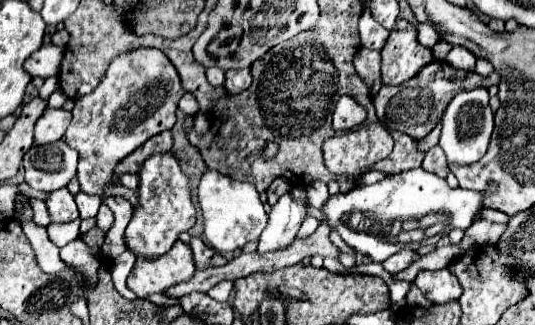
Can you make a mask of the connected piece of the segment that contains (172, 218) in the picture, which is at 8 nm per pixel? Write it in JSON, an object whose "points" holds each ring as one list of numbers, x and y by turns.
{"points":[[171,152,155,154,143,162,137,172,139,176,139,206,125,230,125,248,137,258,155,260,163,256,179,240,179,234,191,230,197,220,195,204,191,202,191,182,183,170,183,162]]}

